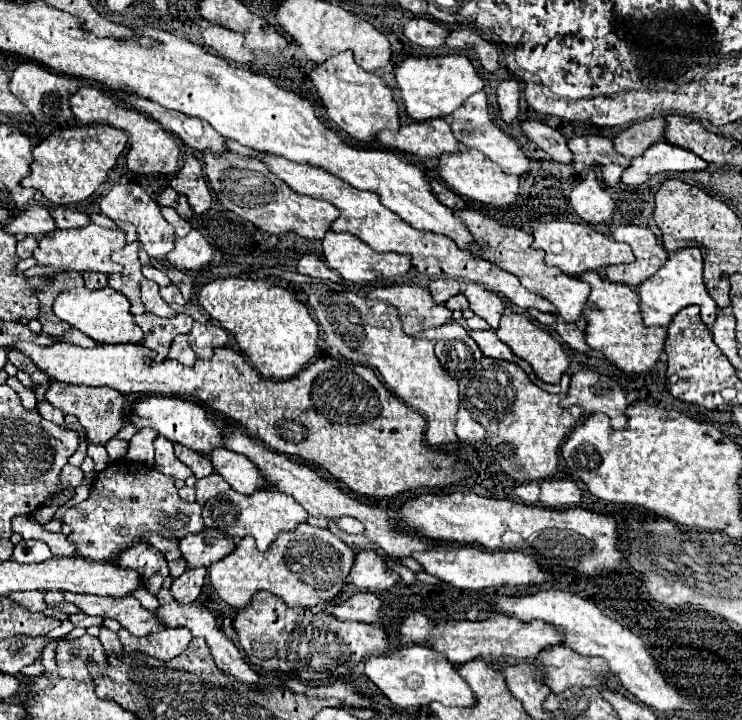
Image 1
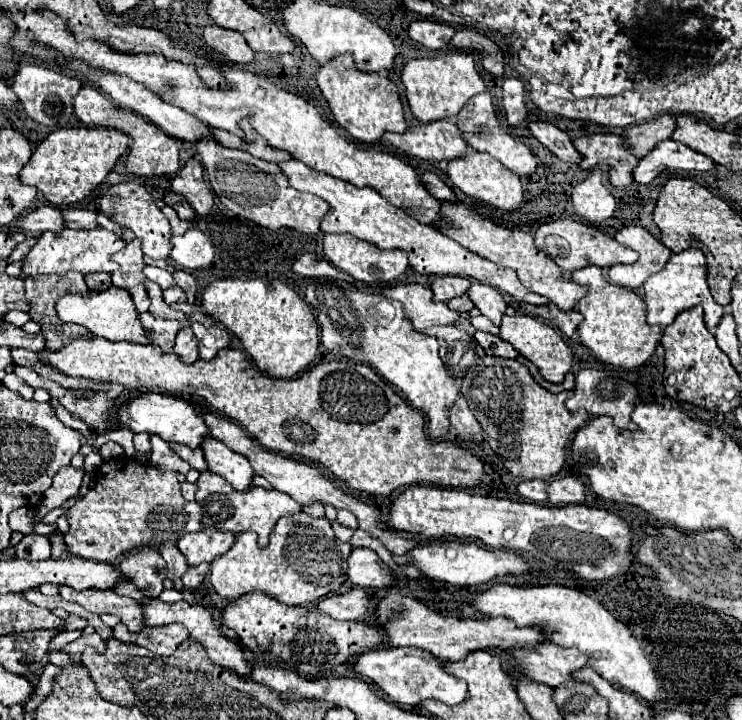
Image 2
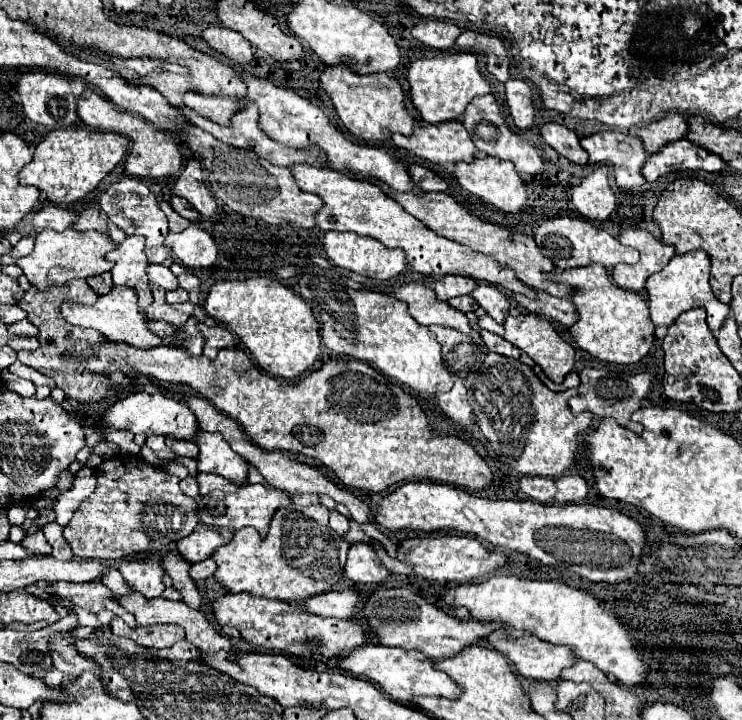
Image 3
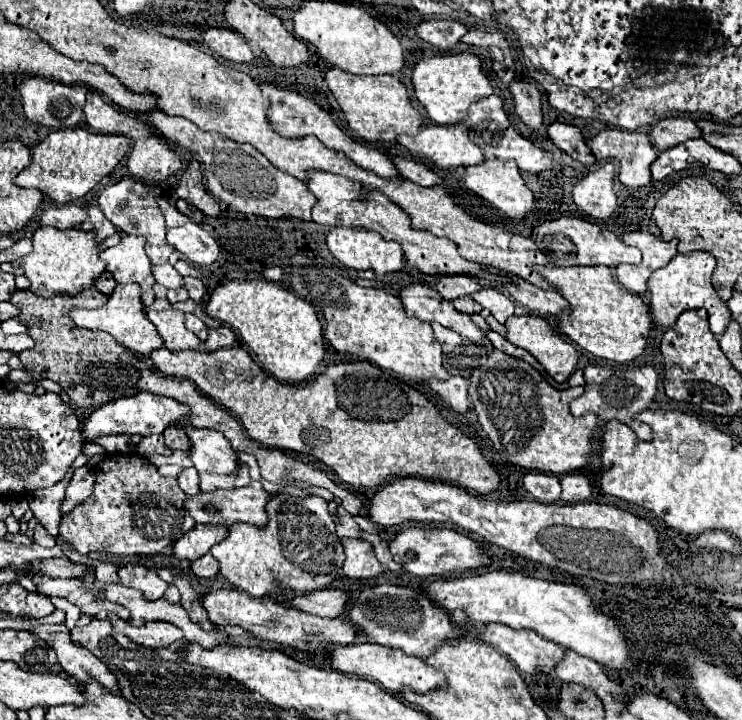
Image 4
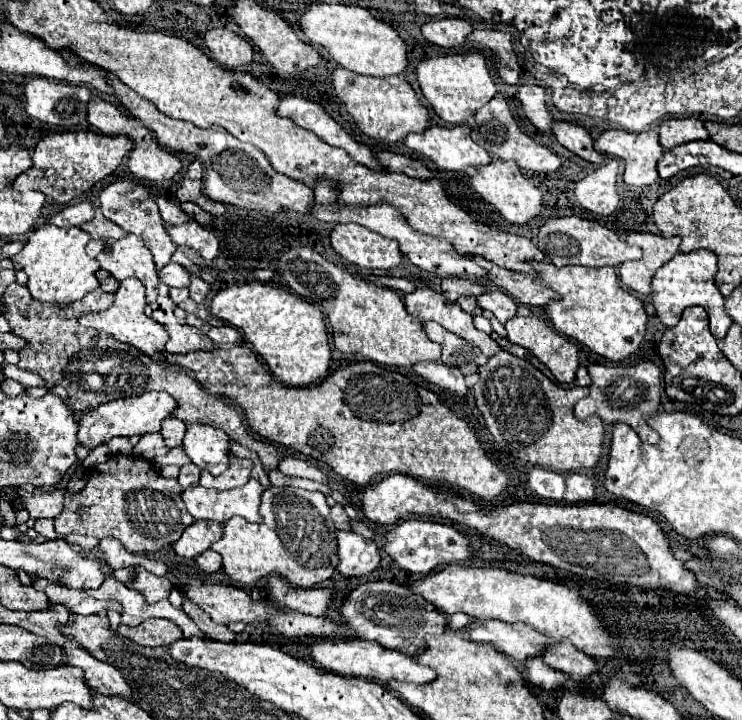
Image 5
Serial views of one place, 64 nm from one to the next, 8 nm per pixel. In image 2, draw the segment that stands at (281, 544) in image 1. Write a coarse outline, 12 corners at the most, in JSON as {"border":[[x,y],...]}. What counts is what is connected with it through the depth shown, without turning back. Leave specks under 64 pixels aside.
{"border":[[280,518],[210,564],[226,600],[266,590],[288,606],[346,582],[350,542],[326,518]]}

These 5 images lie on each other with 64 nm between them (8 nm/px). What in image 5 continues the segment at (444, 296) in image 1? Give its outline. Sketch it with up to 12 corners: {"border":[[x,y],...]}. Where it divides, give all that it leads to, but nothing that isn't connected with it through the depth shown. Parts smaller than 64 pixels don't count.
{"border":[[444,278],[442,292],[450,302],[486,292],[464,278]]}

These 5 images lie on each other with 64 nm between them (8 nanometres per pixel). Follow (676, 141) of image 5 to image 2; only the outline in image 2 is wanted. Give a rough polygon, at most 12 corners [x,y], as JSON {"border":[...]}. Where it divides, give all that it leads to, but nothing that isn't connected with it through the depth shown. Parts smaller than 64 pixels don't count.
{"border":[[674,116],[632,126],[622,138],[642,158],[674,132]]}

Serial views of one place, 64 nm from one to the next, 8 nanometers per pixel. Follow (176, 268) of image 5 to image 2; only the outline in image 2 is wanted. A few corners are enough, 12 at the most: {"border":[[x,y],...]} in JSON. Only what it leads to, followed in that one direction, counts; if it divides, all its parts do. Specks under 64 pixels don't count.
{"border":[[144,266],[148,280],[162,288],[172,288],[174,278],[168,270]]}

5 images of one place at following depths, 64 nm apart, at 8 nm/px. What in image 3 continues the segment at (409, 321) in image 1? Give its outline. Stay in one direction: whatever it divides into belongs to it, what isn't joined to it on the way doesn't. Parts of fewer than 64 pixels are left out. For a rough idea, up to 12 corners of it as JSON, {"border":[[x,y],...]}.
{"border":[[410,282],[392,292],[420,326],[448,326],[470,334],[460,310],[434,290]]}

